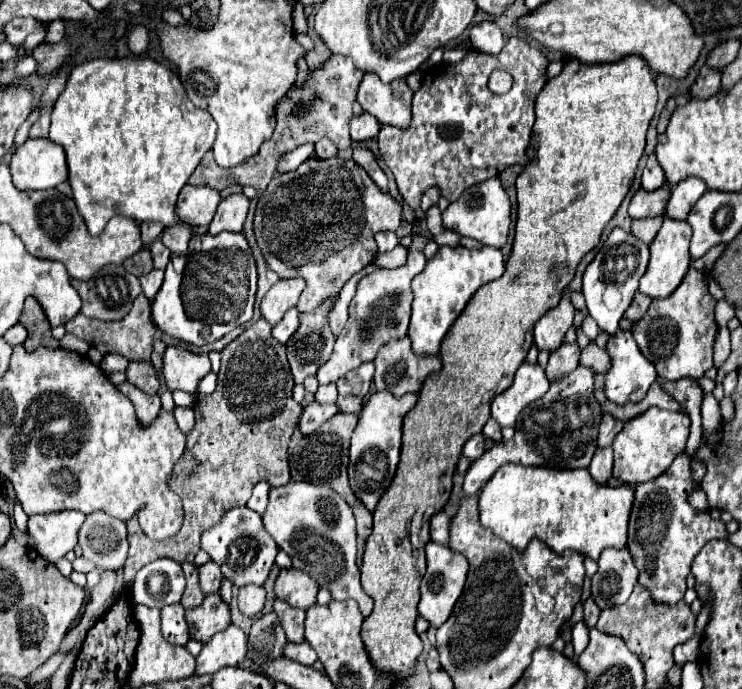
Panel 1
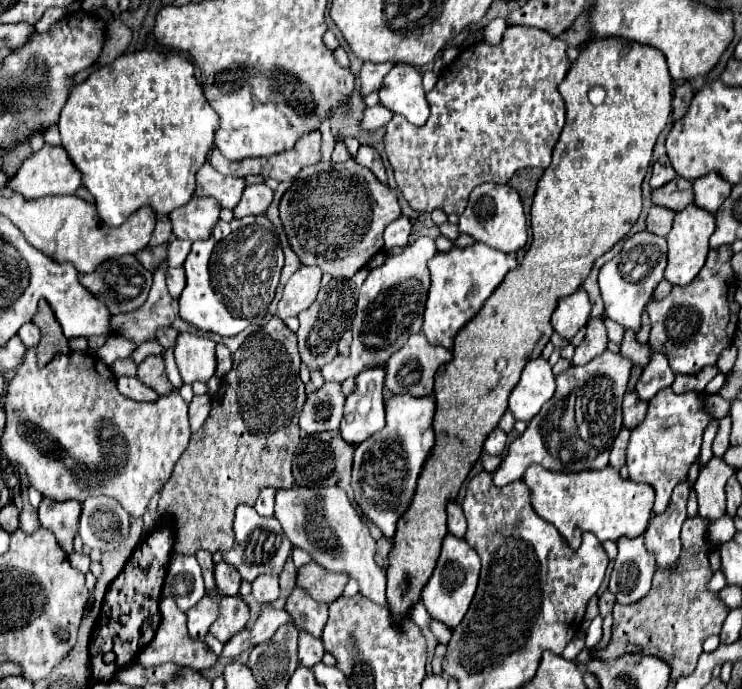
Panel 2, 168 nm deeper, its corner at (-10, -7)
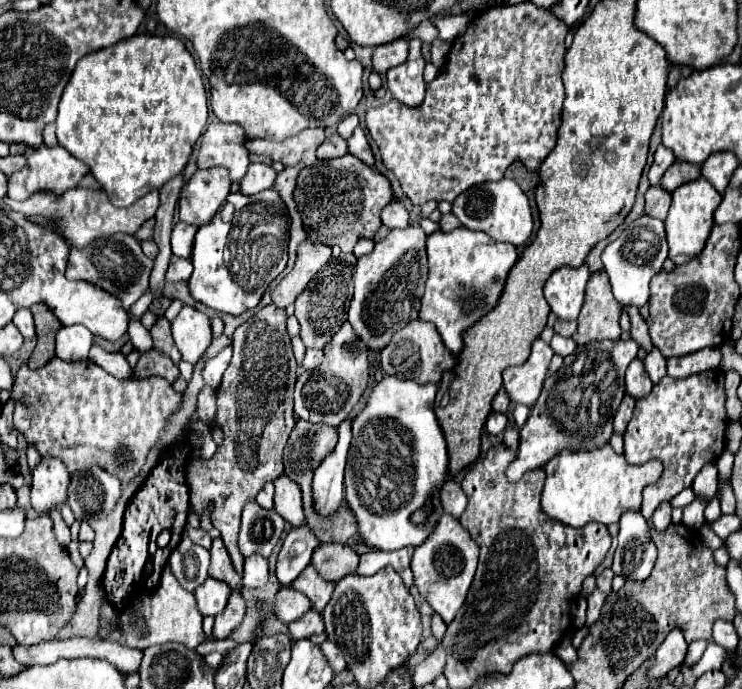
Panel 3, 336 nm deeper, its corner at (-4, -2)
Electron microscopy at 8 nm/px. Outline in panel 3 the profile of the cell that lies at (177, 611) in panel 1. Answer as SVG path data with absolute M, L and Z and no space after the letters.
M206 578L204 584L200 584L194 592L196 600L198 600L198 610L204 616L216 616L226 608L226 602L230 598L232 588L216 578Z

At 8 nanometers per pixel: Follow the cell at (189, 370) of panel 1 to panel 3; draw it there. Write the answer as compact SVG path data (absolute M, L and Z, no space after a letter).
M182 306L180 314L172 322L172 336L182 360L196 364L212 340L210 318L192 306Z

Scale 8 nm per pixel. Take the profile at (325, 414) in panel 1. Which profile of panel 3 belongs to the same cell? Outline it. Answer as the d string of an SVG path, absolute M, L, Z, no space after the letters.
M350 322L342 324L342 328L334 334L334 338L324 348L324 360L316 370L304 370L296 380L294 390L294 412L298 418L312 424L328 424L338 426L344 422L358 400L362 398L368 378L370 378L370 348L354 334Z

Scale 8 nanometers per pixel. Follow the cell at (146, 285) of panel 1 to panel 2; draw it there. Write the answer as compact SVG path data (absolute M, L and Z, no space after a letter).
M168 269L168 275L166 275L166 287L168 287L168 293L178 299L182 289L184 289L184 271L182 269Z

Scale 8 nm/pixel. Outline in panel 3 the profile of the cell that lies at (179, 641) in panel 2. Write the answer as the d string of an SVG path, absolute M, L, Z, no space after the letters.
M168 564L164 566L160 584L154 590L134 594L130 598L130 610L118 610L118 622L120 622L124 642L126 646L138 650L144 650L154 644L164 644L164 642L182 642L194 650L206 638L202 630L202 618L204 616L198 612L198 604L194 602L194 592L184 590L176 582Z

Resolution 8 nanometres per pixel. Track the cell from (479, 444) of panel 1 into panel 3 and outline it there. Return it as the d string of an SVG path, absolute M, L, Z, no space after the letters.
M490 412L488 420L486 420L486 432L490 436L500 436L502 430L504 430L504 426L506 426L506 414L502 414L502 412Z

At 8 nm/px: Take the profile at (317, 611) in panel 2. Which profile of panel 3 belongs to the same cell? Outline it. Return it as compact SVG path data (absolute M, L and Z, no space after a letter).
M306 566L306 570L302 570L302 574L292 582L292 586L296 590L304 592L312 600L314 610L324 610L336 584L324 582L324 578L318 574L318 570L314 570L314 566Z

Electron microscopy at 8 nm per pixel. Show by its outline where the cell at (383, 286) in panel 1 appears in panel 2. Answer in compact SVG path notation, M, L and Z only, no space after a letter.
M420 237L402 253L390 255L382 267L370 271L356 303L356 317L352 321L354 341L350 355L336 355L320 371L328 383L344 383L348 377L356 377L370 365L384 365L410 335L420 331L424 315L422 301L426 301L430 287L430 273L426 265L436 253L434 241L430 237Z

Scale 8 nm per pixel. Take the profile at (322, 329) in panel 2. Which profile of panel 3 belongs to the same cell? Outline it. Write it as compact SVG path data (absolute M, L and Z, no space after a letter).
M340 254L338 258L330 258L330 262L318 272L318 278L310 280L310 286L296 298L296 318L300 322L300 334L302 340L308 348L324 348L326 342L334 336L334 332L346 322L350 298L352 298L352 276L354 276L354 266L356 266L356 256L354 254Z

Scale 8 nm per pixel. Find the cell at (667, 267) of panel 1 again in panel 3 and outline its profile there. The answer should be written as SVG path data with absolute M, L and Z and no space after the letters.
M696 178L694 182L678 186L678 190L672 192L672 206L664 220L666 234L668 234L668 246L670 246L670 258L676 266L682 266L690 262L694 256L698 256L710 236L710 230L714 226L714 210L718 208L722 196L706 182L706 178Z

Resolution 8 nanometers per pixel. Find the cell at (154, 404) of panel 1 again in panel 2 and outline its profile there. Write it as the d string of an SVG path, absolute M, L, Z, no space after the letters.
M120 377L118 379L118 391L128 397L128 399L134 399L134 401L148 401L148 403L154 403L154 399L158 397L154 393L154 389L146 387L144 383L140 383L136 377Z

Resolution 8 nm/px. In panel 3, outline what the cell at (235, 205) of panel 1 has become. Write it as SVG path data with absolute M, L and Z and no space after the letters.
M250 164L246 176L240 182L240 192L242 194L258 194L266 188L272 188L276 180L276 170L270 164Z

